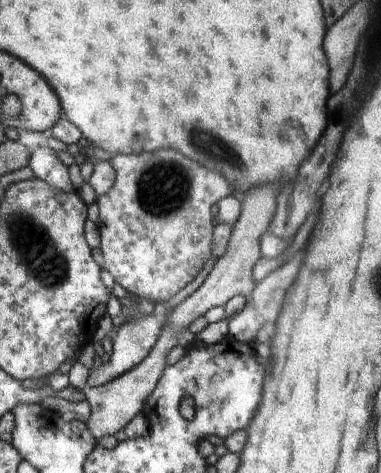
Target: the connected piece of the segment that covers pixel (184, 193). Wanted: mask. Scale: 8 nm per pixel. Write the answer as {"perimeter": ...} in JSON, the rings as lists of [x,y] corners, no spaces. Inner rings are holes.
{"perimeter":[[[158,150],[138,156],[116,153],[109,163],[115,170],[114,184],[95,201],[99,208],[99,217],[95,224],[100,234],[99,247],[104,257],[102,268],[108,270],[115,282],[132,296],[148,299],[154,304],[164,303],[190,284],[209,260],[214,230],[210,208],[222,197],[234,196],[235,193],[224,176],[212,170],[204,172],[204,168],[200,168],[196,162],[174,150]]]}

